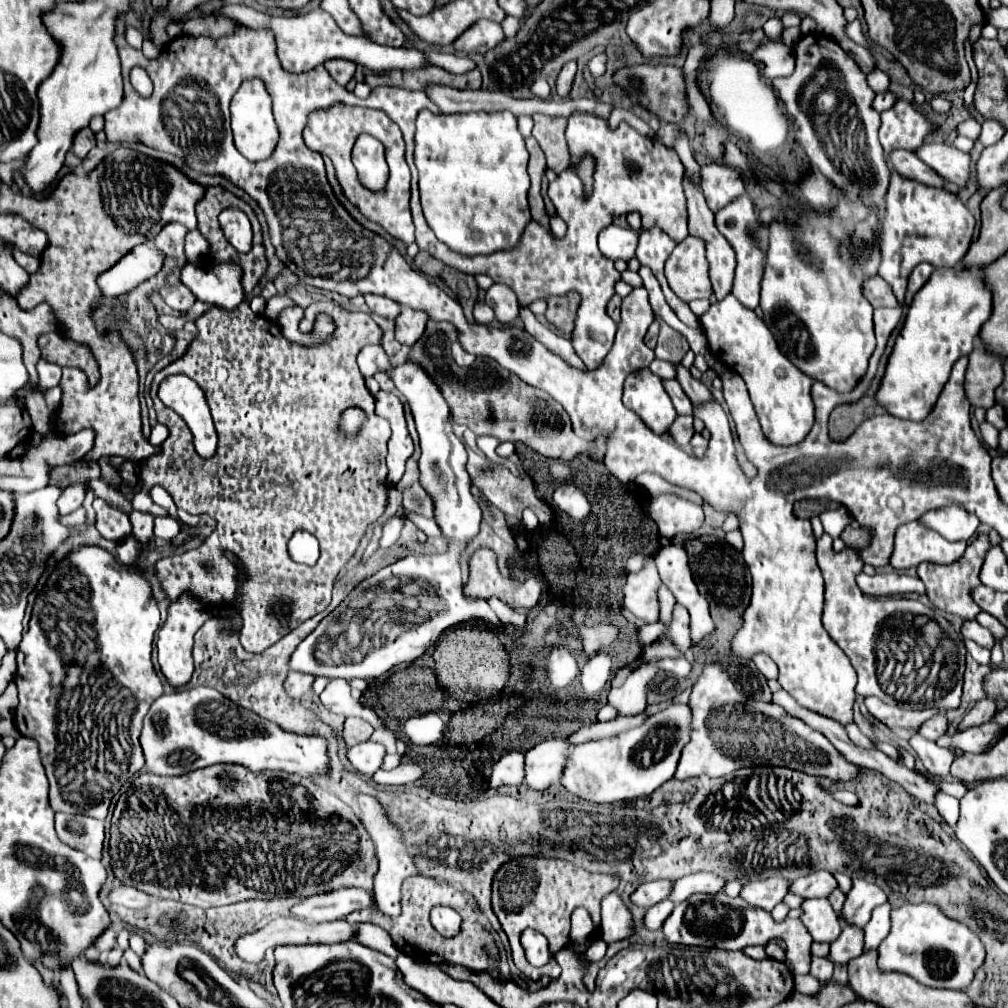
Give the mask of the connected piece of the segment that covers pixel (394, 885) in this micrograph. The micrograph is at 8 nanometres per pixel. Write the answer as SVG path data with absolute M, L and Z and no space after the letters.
M360 795L358 803L360 803L360 809L362 809L362 821L364 821L374 845L376 845L376 855L378 855L378 873L374 877L374 897L378 897L376 905L380 905L380 911L384 915L396 917L401 914L402 891L400 891L400 887L402 887L404 879L413 876L418 871L412 863L412 857L406 853L406 847L402 845L402 831L386 819L384 809L378 805L378 801L374 797Z

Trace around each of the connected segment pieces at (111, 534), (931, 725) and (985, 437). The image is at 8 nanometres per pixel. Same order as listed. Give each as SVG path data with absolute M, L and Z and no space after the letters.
M95 498L92 506L96 512L96 529L102 533L102 537L120 541L130 535L130 519L128 515L108 507L100 498Z
M938 713L932 719L928 719L922 727L920 727L920 735L924 735L930 741L938 741L938 737L942 737L942 733L948 733L948 717L946 713Z
M983 422L980 424L980 431L982 441L987 448L996 448L998 447L998 435L999 430L988 422Z

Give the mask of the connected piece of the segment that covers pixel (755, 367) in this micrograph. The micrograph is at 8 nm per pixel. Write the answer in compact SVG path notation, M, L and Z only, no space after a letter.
M728 295L726 299L710 305L710 311L706 311L700 317L700 325L710 341L710 353L716 357L716 361L728 369L734 369L746 381L750 399L754 403L754 409L756 409L756 415L760 419L766 439L772 441L774 445L798 445L800 441L804 441L814 425L814 403L810 397L814 379L806 377L806 373L802 373L798 367L794 367L782 355L782 351L776 345L776 339L772 337L772 333L764 325L764 321L760 317L756 317L754 311L746 309L734 295Z

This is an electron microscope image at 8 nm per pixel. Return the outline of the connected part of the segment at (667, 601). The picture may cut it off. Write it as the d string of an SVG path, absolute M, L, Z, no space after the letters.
M664 585L660 587L658 597L660 597L660 621L662 621L662 623L666 623L666 627L668 627L670 619L672 619L672 609L674 609L676 601L674 601L672 593L670 593Z

